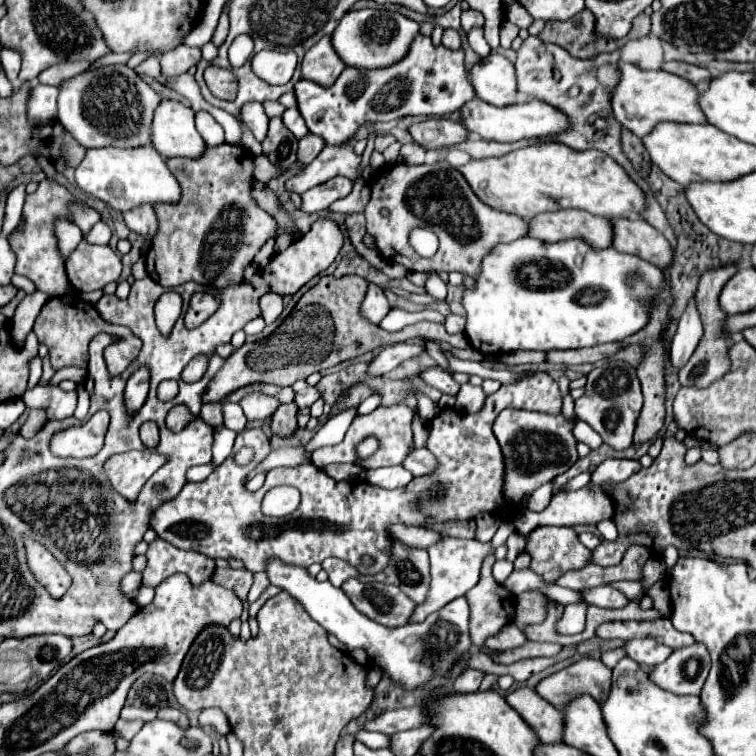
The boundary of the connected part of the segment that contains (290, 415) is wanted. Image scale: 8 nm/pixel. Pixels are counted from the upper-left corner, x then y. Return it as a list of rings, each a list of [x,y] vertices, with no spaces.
[[[295,403],[279,405],[277,411],[269,419],[269,427],[271,427],[271,433],[279,437],[295,435],[295,431],[299,429],[297,419],[295,419]]]

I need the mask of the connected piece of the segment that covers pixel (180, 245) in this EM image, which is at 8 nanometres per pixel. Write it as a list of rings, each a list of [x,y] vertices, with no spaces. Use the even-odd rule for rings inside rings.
[[[223,143],[219,147],[205,149],[205,155],[201,155],[201,159],[167,159],[167,167],[179,181],[181,199],[177,203],[157,203],[157,207],[153,207],[159,221],[159,229],[145,255],[147,275],[159,281],[163,287],[177,287],[187,281],[197,281],[221,289],[229,283],[243,281],[245,267],[251,265],[261,245],[267,239],[275,237],[277,227],[275,219],[263,209],[259,209],[251,199],[253,155],[239,145]]]

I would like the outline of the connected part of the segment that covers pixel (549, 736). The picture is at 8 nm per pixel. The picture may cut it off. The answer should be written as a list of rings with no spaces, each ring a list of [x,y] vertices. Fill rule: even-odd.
[[[517,687],[515,691],[505,695],[505,701],[525,719],[529,727],[533,727],[535,735],[543,743],[559,743],[561,739],[561,713],[541,699],[529,687]]]

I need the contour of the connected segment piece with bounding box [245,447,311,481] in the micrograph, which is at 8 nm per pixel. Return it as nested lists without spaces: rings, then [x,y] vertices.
[[[287,447],[287,449],[279,449],[279,451],[271,451],[267,455],[265,461],[261,461],[247,477],[245,481],[253,479],[259,471],[269,471],[271,467],[293,467],[299,463],[311,463],[311,459],[305,457],[305,449],[303,447]]]

